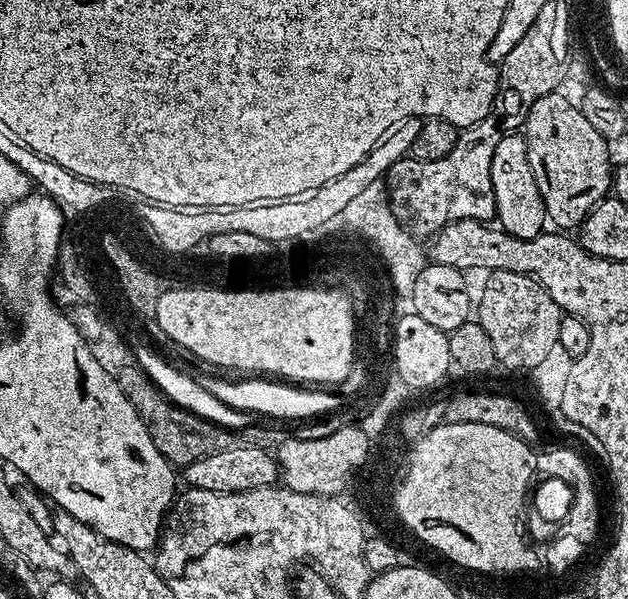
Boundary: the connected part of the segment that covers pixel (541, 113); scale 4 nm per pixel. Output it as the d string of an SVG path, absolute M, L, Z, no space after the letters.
M555 91L532 103L526 116L524 136L528 147L528 163L532 163L532 175L536 175L536 187L540 187L540 199L544 199L549 224L562 231L574 231L601 203L602 198L611 192L611 146L600 135L600 131L596 131L596 127L592 127L592 123L584 119L581 108L575 102L573 105L564 94L565 92Z

